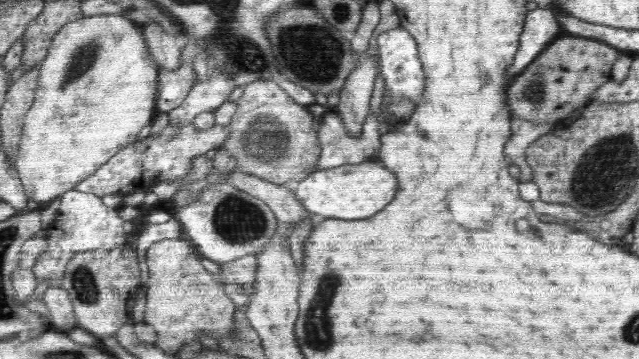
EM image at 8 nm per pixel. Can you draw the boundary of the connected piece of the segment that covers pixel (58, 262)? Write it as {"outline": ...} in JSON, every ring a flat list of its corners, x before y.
{"outline":[[76,188,60,195,60,206,53,224,46,230,48,246,39,254,32,265,36,280,47,281,48,287,62,287,67,263,75,257,75,253,93,251,93,249,113,249,122,247,127,241,123,230,125,221,115,211,103,204,101,197,77,191]]}

